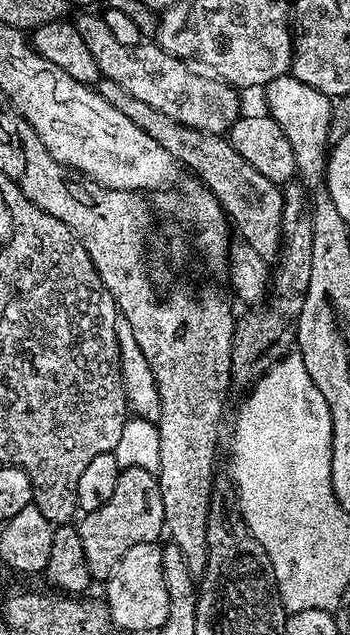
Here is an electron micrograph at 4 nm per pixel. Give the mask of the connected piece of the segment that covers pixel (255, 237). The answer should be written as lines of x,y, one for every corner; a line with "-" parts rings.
102,77
96,88
103,99
112,103
112,107
116,107
116,111
121,111
126,118
132,119
132,123
136,123
136,127
140,127
140,131
145,131
149,137
156,139
156,143
160,143
160,147
164,147
164,151
168,151
168,155
172,155
178,160
179,166
186,168
187,165
198,176
195,178
217,198
222,205
222,210
226,212
229,224
236,230
237,236
238,233
242,236
239,238
245,245
252,247
252,251
256,251
268,263
277,258
282,235
282,189
274,185
272,179
264,179
264,175
260,175
260,171
256,171
256,167
252,167
252,163
246,162
240,156
240,151
236,151
236,147
232,147
223,134
209,133
203,129
188,127
184,123
170,118
169,115
164,115
164,111
156,111
156,107
148,107
148,103
140,103
140,99
128,95
128,91
124,91
124,87
120,87
120,83
112,83
112,79
107,77

